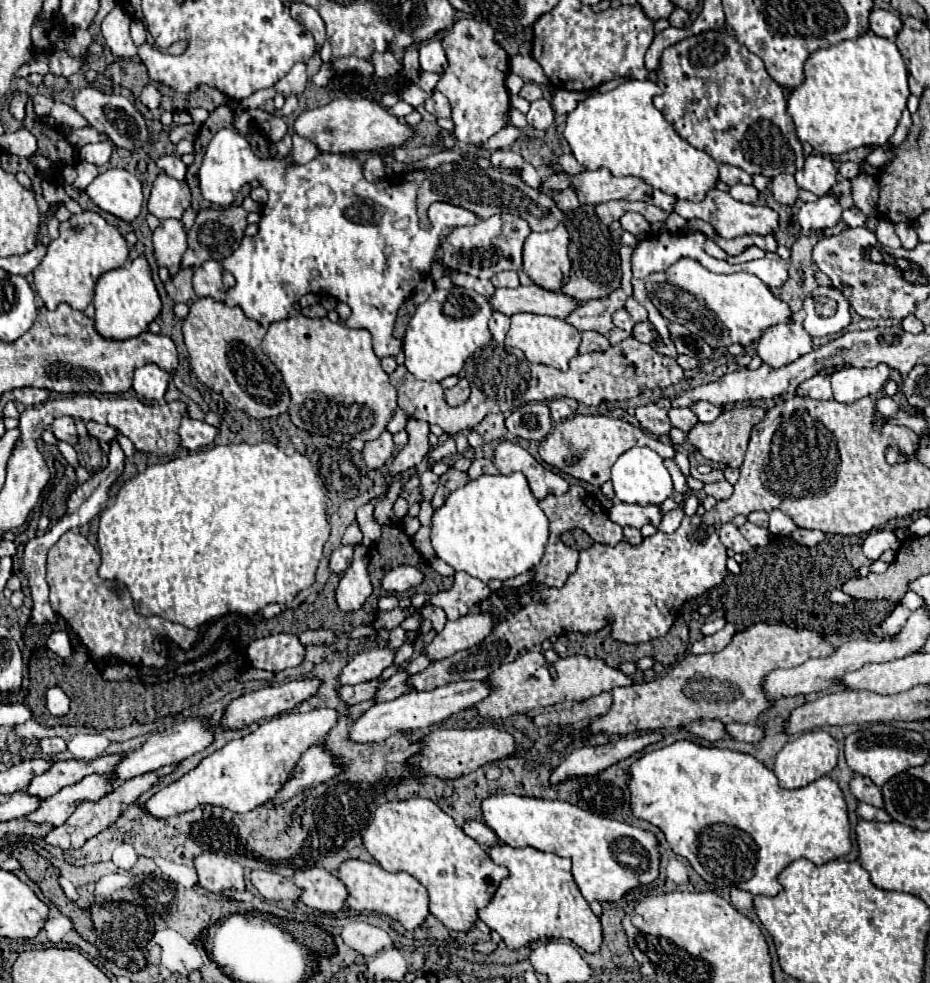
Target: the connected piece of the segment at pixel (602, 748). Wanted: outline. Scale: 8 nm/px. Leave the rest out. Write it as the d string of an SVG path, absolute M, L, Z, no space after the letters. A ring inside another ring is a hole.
M654 731L636 737L618 737L606 745L596 745L596 747L584 745L564 757L564 761L552 771L552 781L564 781L564 777L600 773L608 765L614 765L616 761L622 761L658 741L662 741L662 735Z

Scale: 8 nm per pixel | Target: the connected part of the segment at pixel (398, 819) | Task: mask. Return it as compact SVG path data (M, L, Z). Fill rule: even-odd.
M430 799L388 801L380 805L368 823L362 845L386 871L406 871L416 877L430 895L430 913L454 931L468 931L476 911L492 899L508 869L492 863L488 853Z

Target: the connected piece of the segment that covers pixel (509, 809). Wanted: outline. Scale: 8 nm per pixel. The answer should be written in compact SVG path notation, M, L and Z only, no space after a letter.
M490 795L482 801L482 815L484 823L498 835L498 839L510 847L536 847L540 851L556 853L560 857L566 857L572 861L572 875L574 881L582 893L582 897L590 901L616 901L626 891L648 885L658 877L658 865L660 865L660 853L656 837L650 831L644 831L640 827L620 823L614 819L598 817L590 811L584 811L576 805L570 805L566 801L550 801L550 799L536 799L536 797L524 797L524 795Z

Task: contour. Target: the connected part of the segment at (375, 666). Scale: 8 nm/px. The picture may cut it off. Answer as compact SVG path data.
M394 627L390 631L390 639L384 647L376 647L370 651L362 651L358 653L342 671L340 675L340 683L342 685L356 685L362 681L370 681L374 677L378 677L386 667L390 667L394 663L396 651L404 645L404 643L416 643L416 639L408 637L408 631L402 627Z

